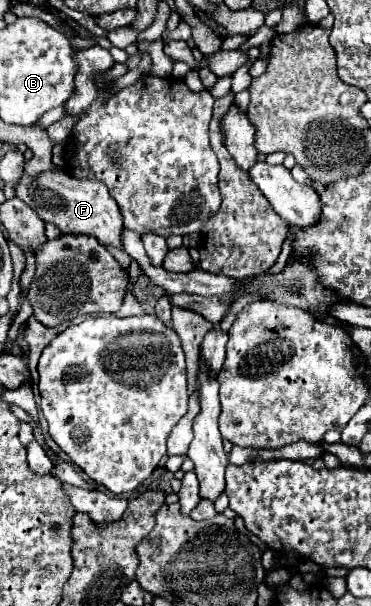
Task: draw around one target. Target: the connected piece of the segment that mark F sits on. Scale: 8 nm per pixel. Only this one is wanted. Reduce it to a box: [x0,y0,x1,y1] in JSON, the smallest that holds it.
[16,166,122,248]

